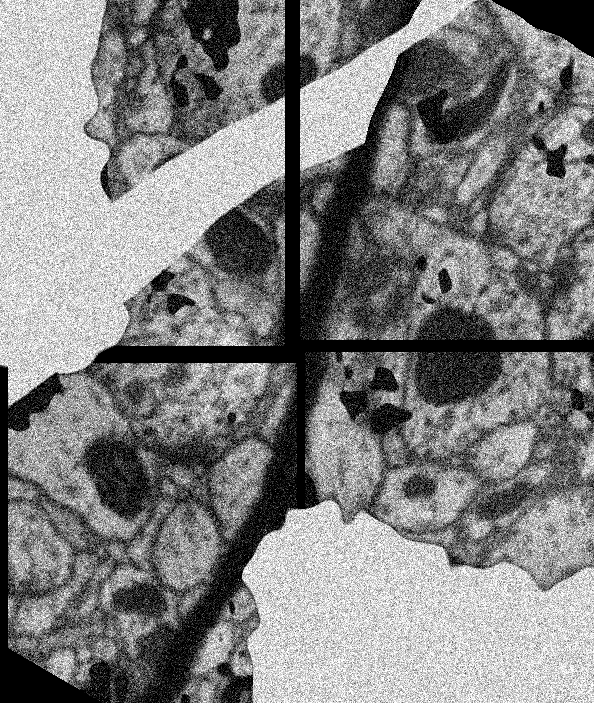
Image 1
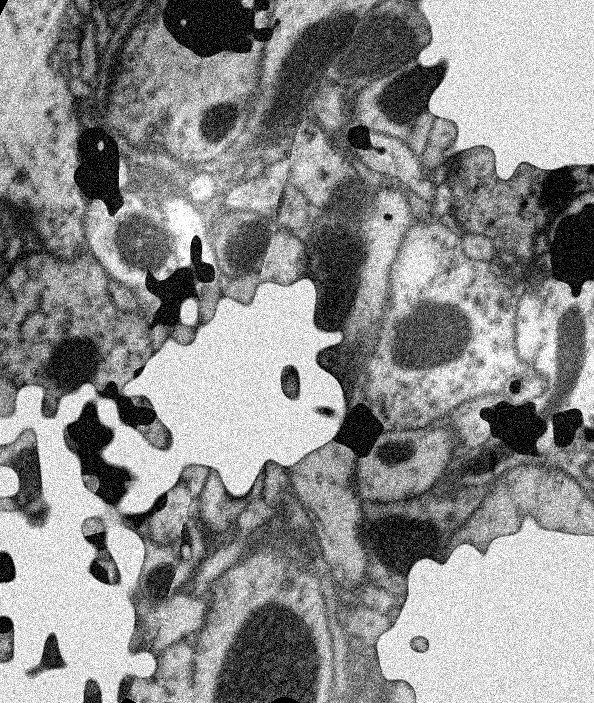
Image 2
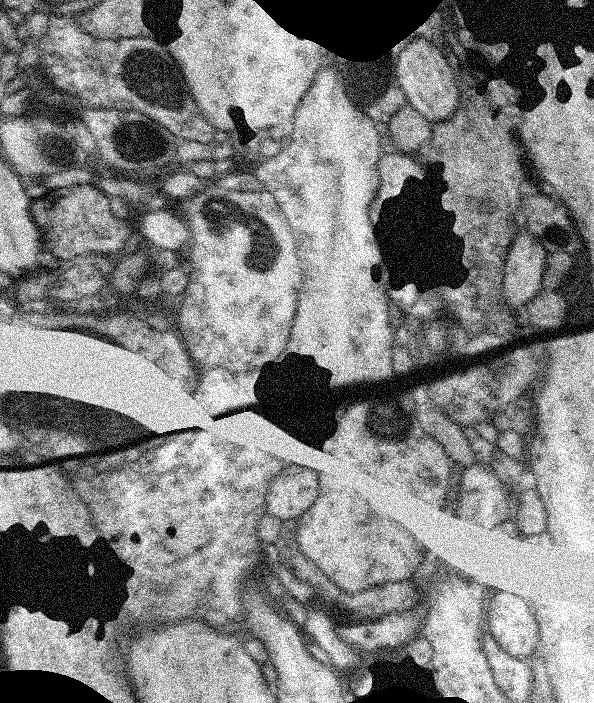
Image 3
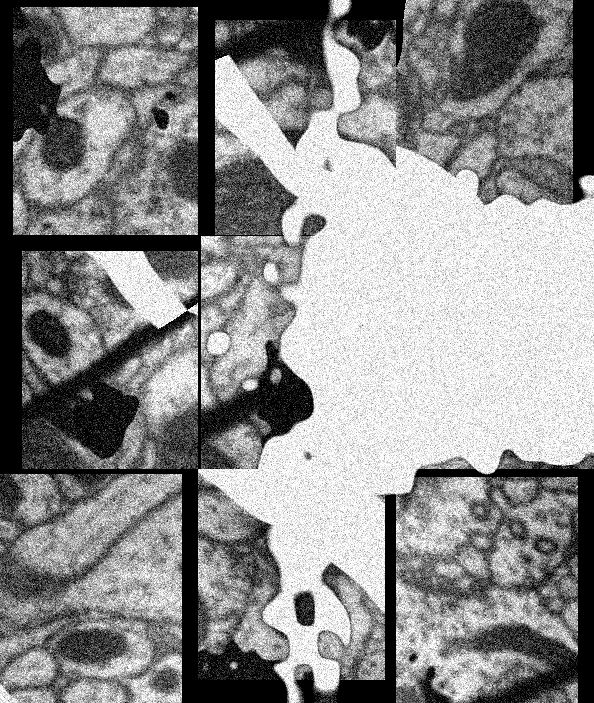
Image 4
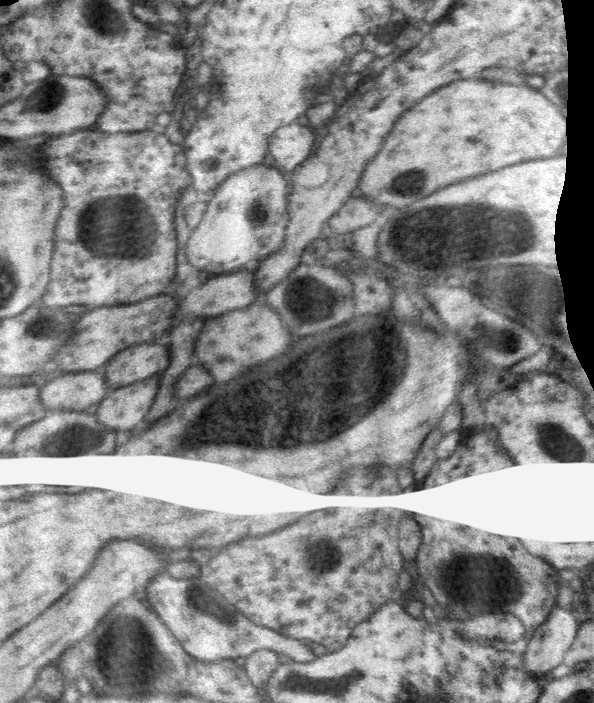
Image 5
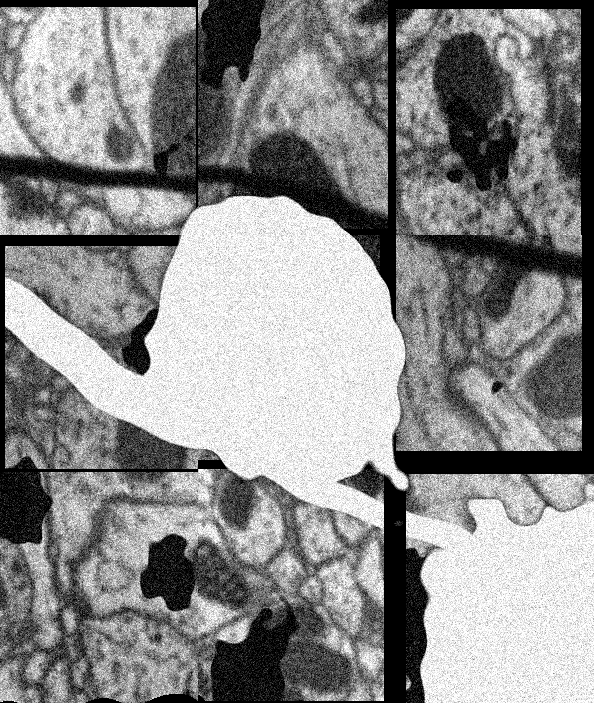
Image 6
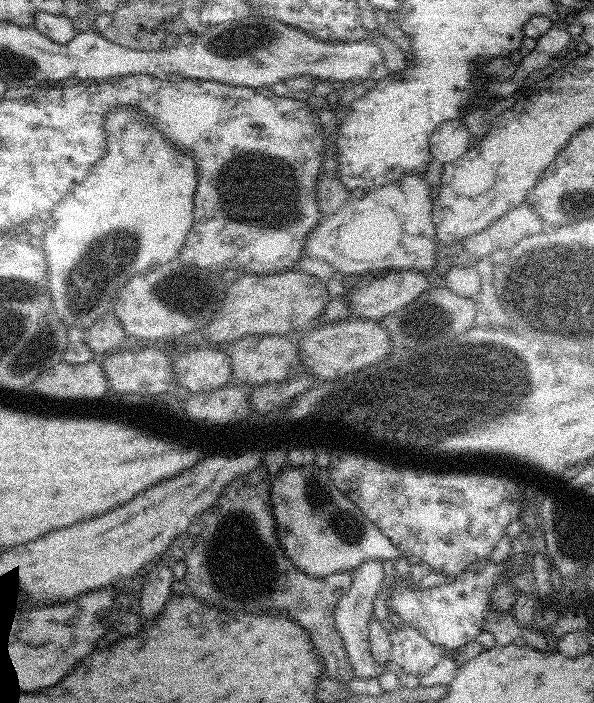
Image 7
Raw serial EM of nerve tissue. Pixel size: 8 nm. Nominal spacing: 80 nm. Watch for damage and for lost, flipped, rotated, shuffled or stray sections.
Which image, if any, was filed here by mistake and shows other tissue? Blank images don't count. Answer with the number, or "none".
3

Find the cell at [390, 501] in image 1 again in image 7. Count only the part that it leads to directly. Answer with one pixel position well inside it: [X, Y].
[320, 532]

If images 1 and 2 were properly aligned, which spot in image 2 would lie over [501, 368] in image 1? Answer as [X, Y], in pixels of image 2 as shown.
[468, 341]

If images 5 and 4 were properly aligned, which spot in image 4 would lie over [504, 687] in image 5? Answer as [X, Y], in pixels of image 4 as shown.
[541, 119]

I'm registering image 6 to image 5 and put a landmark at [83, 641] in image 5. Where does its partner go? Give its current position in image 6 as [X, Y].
[544, 432]

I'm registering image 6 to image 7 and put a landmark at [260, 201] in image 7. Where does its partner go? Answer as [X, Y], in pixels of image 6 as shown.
[160, 448]

